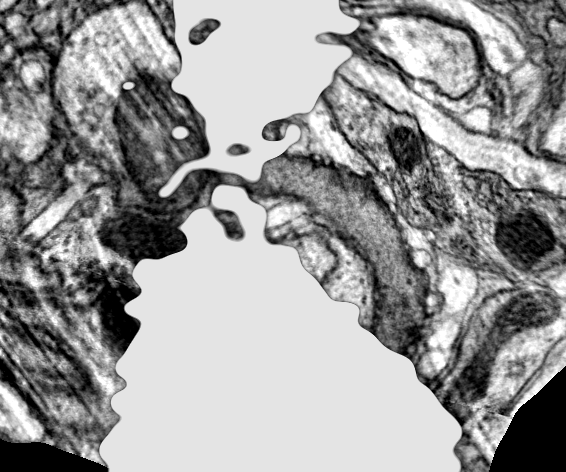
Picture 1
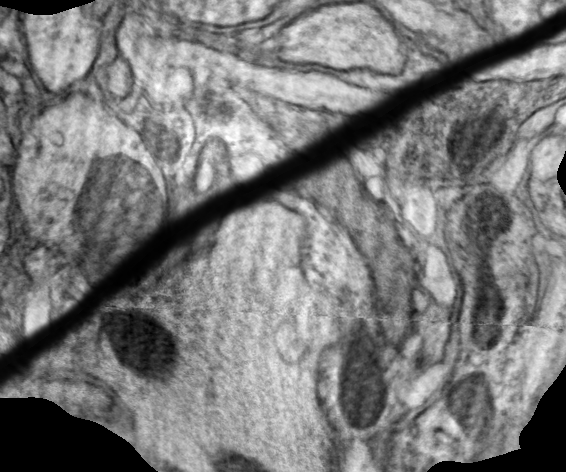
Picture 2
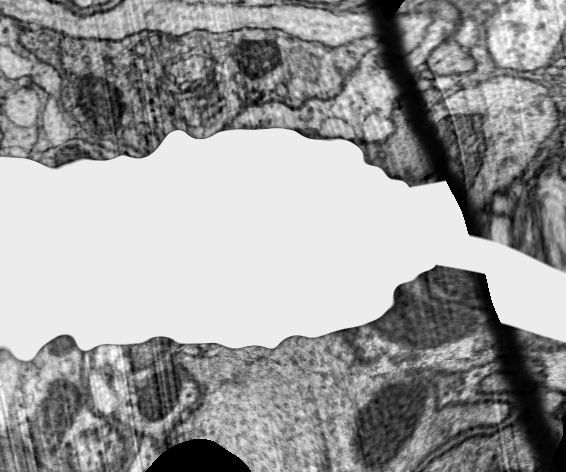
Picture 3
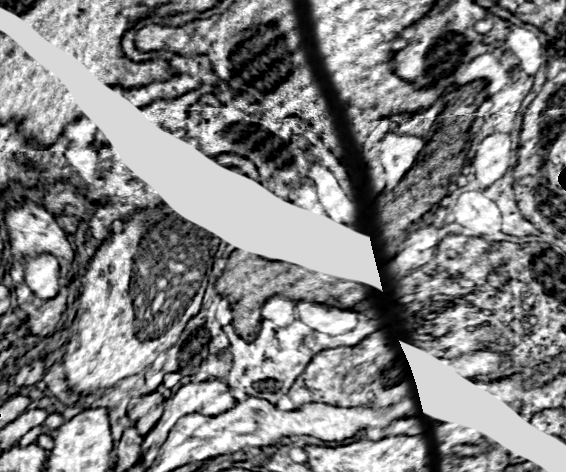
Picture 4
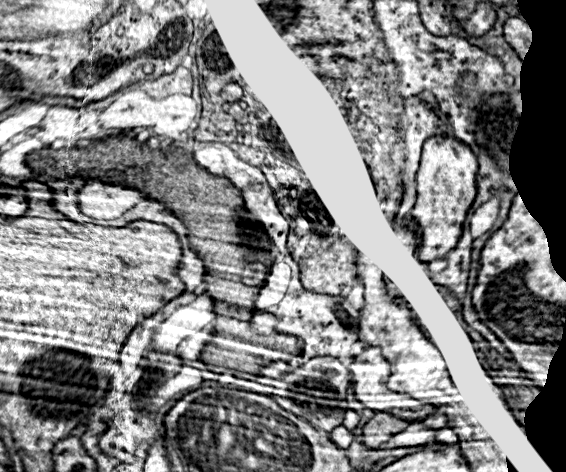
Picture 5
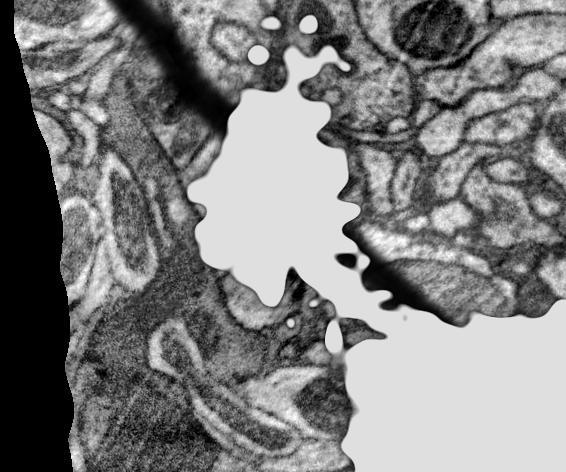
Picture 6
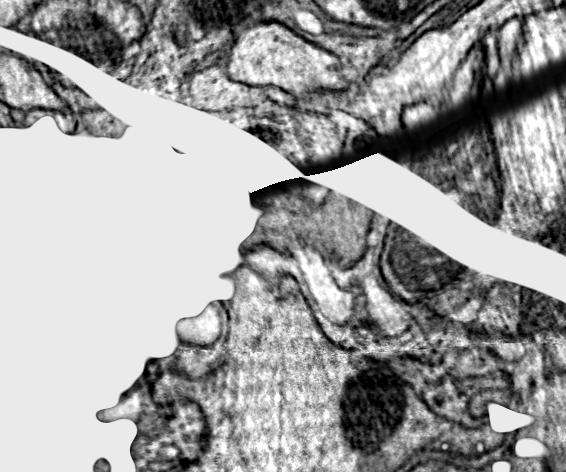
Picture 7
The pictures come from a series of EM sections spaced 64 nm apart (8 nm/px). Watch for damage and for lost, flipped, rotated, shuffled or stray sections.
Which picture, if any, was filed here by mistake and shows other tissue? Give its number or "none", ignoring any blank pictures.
6

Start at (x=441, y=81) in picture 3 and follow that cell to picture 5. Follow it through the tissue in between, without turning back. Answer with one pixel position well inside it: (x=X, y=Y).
(x=342, y=438)

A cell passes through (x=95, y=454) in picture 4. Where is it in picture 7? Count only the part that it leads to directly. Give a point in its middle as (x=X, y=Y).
(x=550, y=38)

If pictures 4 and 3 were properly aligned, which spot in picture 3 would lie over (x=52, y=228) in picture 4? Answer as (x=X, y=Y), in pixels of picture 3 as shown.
(x=555, y=243)

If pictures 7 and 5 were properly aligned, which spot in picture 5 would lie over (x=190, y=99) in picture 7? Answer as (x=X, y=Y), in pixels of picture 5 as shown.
(x=401, y=111)

